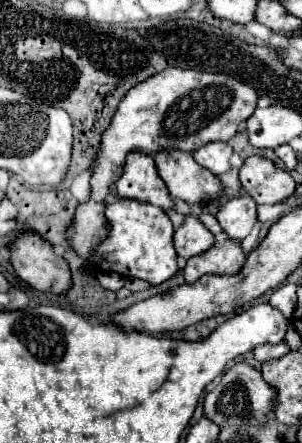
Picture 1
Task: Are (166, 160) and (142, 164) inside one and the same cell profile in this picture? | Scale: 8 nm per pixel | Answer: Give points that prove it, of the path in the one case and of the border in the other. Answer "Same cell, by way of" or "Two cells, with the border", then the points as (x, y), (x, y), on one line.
Two cells, with the border (154, 156), (155, 167), (159, 177), (165, 182), (170, 196), (174, 200)

